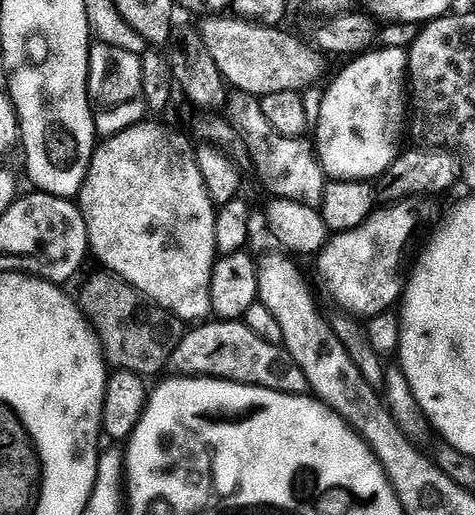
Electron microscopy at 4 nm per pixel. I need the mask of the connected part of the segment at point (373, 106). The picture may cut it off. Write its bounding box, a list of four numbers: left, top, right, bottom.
[313,44,409,182]

